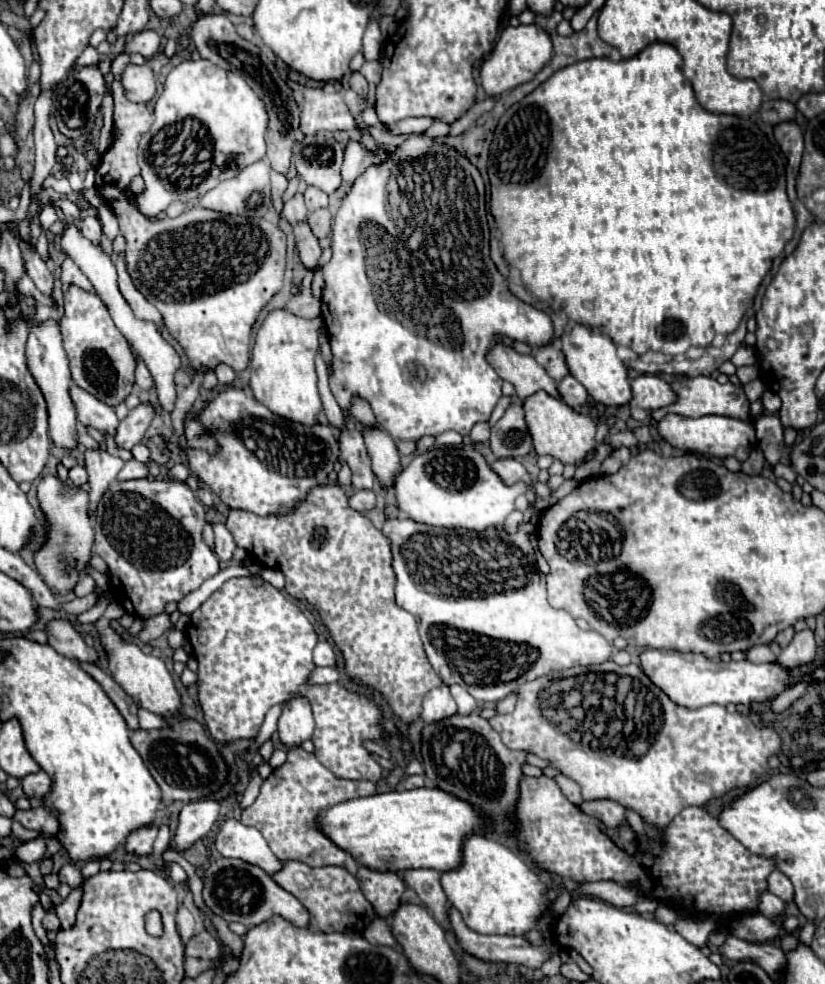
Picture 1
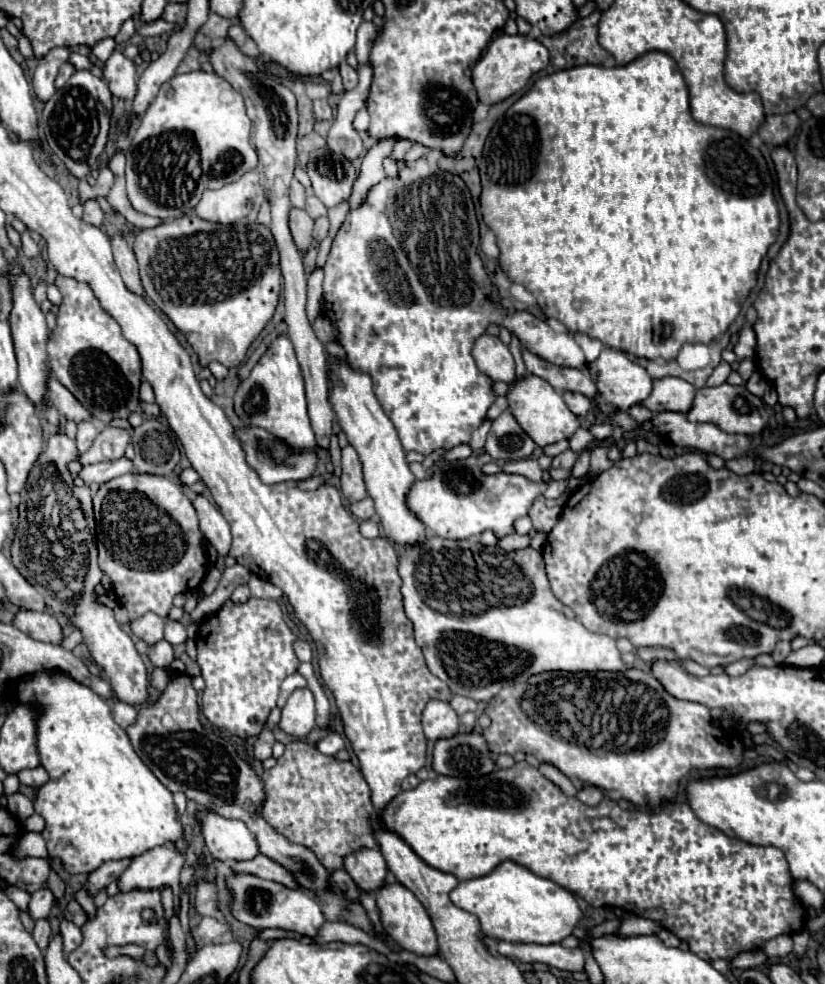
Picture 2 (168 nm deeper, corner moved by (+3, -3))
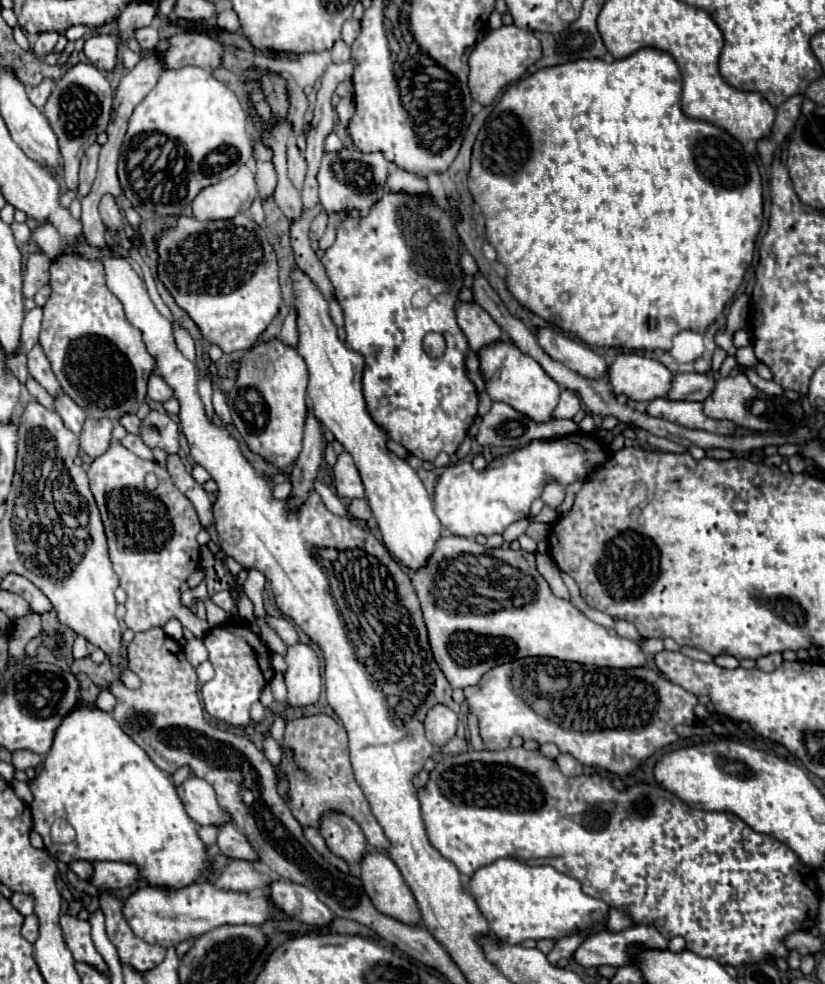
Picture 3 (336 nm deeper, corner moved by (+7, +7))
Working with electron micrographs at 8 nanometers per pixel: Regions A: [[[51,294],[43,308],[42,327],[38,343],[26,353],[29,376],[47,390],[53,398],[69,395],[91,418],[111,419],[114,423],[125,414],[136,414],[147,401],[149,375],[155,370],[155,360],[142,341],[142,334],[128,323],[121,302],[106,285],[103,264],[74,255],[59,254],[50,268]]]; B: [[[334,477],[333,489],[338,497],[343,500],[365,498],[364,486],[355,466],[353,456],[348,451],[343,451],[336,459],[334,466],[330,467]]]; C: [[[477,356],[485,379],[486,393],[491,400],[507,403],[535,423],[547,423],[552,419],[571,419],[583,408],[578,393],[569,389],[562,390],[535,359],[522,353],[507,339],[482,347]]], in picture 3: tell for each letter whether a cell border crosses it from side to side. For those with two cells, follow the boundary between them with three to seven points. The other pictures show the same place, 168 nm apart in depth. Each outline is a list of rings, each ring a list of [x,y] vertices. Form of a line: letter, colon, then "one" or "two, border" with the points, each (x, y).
A: two, border (38, 341), (42, 351), (48, 358), (52, 373), (64, 393)
B: one
C: two, border (562, 390), (552, 412), (554, 418)

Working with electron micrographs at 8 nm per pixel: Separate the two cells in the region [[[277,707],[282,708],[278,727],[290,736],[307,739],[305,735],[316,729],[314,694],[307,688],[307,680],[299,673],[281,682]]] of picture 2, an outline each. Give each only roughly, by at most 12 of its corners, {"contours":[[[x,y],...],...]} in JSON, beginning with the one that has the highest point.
{"contours":[[[299,673],[287,676],[281,682],[276,706],[285,706],[289,695],[302,687],[307,680]],[[295,689],[282,707],[278,727],[307,739],[316,729],[314,694]]]}

